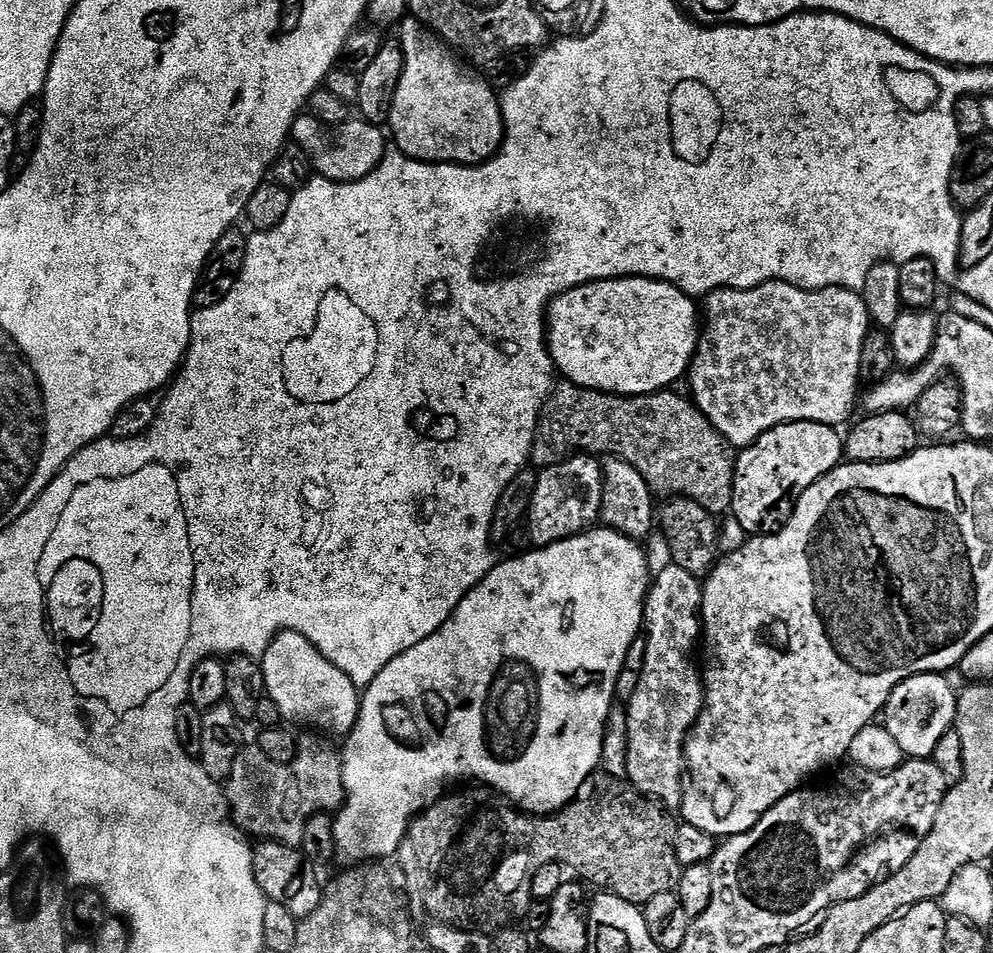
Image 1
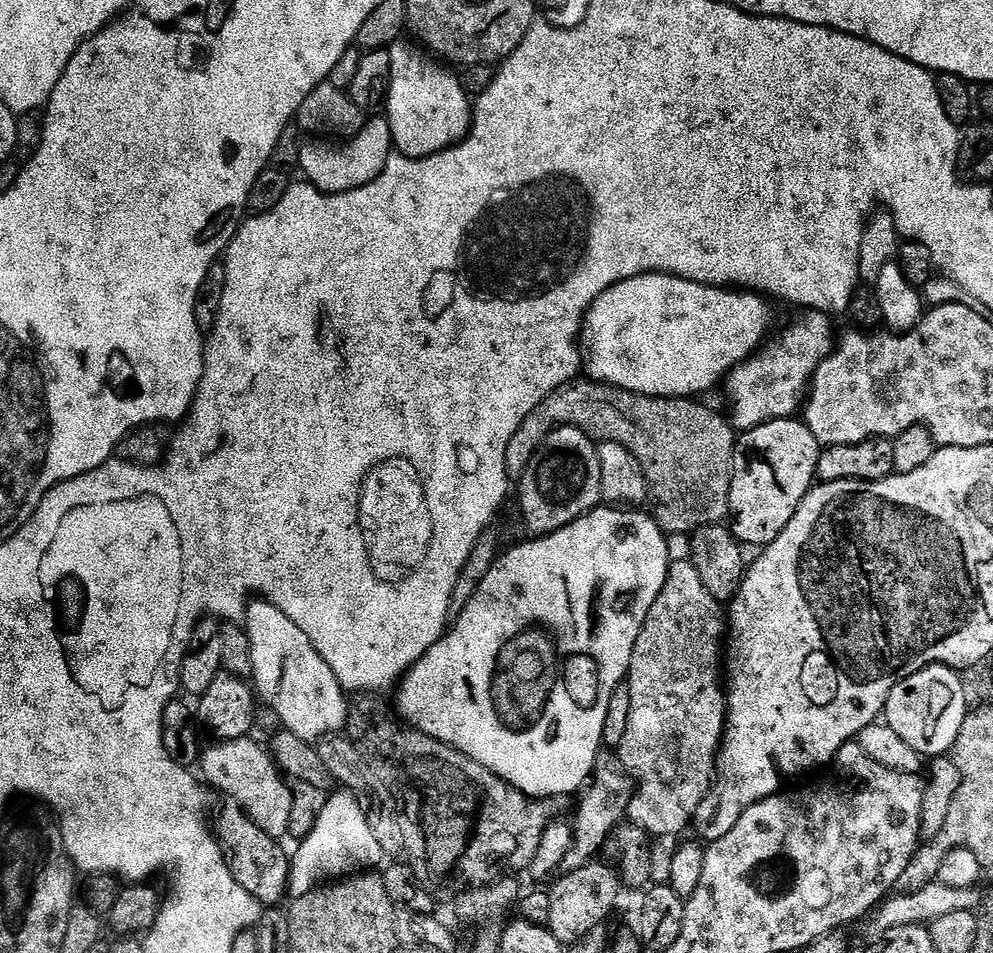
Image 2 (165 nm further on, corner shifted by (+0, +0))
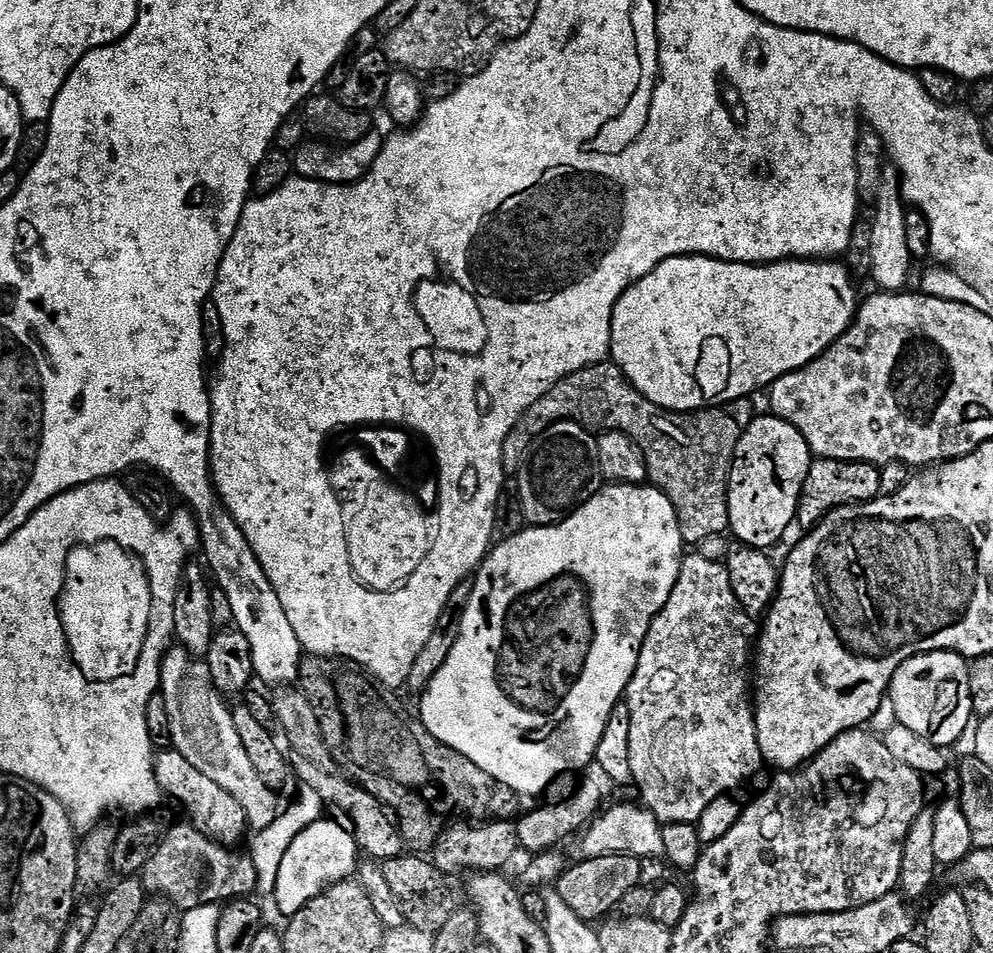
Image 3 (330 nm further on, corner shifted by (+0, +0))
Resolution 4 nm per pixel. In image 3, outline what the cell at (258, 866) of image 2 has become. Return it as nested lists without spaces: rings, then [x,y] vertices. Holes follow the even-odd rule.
[[[160,750],[154,756],[154,774],[158,778],[158,786],[165,797],[173,796],[182,807],[188,811],[187,819],[206,838],[210,838],[215,844],[225,846],[236,846],[243,838],[244,832],[249,831],[248,819],[238,806],[238,798],[234,794],[226,794],[218,782],[213,782],[211,778],[206,778],[202,770],[198,770],[182,754],[175,750]]]

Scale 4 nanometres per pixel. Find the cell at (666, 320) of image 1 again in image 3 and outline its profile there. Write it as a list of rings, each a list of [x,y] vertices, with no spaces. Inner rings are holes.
[[[672,256],[663,260],[638,283],[630,285],[622,294],[622,298],[618,298],[612,311],[611,363],[617,364],[623,370],[625,378],[647,400],[663,408],[665,412],[699,412],[702,408],[723,406],[732,399],[751,397],[759,388],[767,389],[778,378],[814,362],[856,319],[857,285],[847,267],[843,263],[836,263],[840,262],[832,258],[793,258],[767,264],[735,264],[729,260],[715,260],[712,256]]]

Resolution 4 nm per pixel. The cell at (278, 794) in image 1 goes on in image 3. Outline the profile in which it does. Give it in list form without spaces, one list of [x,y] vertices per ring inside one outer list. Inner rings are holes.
[[[169,647],[160,663],[159,695],[166,702],[166,714],[170,714],[171,747],[180,752],[186,762],[202,770],[206,778],[218,782],[226,794],[234,794],[234,798],[238,798],[238,806],[242,806],[248,827],[253,833],[266,830],[278,813],[277,793],[268,789],[258,778],[234,728],[232,708],[212,684],[207,663],[184,648]]]

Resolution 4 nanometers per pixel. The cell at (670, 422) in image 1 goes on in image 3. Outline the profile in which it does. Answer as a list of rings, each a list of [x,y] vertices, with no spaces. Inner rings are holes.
[[[611,362],[595,364],[559,380],[549,392],[542,394],[542,398],[538,398],[538,402],[534,402],[534,406],[530,406],[530,410],[526,410],[526,414],[522,414],[522,418],[516,423],[514,430],[510,430],[502,446],[505,473],[519,472],[520,463],[528,455],[528,449],[536,438],[541,436],[547,428],[563,420],[580,424],[593,434],[621,432],[637,444],[646,458],[651,487],[664,492],[666,498],[670,498],[670,506],[674,506],[674,514],[678,514],[685,545],[700,544],[711,536],[720,536],[723,532],[729,531],[728,471],[732,468],[732,455],[738,446],[742,430],[737,422],[734,422],[734,419],[719,407],[702,408],[699,412],[665,412],[663,408],[647,400],[625,378],[623,370],[617,364]]]

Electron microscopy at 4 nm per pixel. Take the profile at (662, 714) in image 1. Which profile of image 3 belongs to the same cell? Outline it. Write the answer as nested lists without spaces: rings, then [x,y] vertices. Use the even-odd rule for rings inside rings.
[[[685,555],[680,562],[678,582],[674,582],[674,590],[662,606],[660,613],[652,620],[650,630],[640,647],[638,666],[634,670],[632,680],[628,684],[626,703],[630,714],[629,758],[632,771],[631,783],[640,791],[639,799],[643,807],[649,808],[655,814],[661,825],[665,824],[696,824],[702,818],[706,806],[714,802],[719,796],[736,794],[747,780],[752,780],[763,768],[766,761],[762,750],[758,746],[756,733],[756,713],[753,701],[750,699],[750,661],[754,656],[754,628],[753,617],[749,616],[738,602],[734,590],[730,586],[730,574],[723,563],[711,560],[708,556]]]

